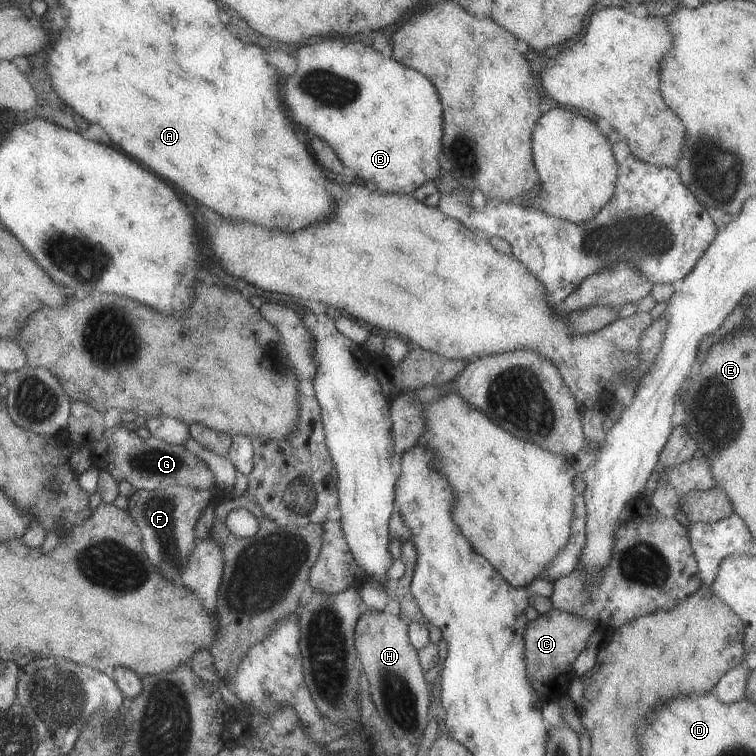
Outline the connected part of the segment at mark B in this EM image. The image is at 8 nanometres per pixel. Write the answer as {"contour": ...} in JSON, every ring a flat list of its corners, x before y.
{"contour":[[321,38,321,42,317,42,313,46,307,45,297,48,294,60,296,64,295,72,289,78,285,78,285,84,283,84,285,110,287,110,287,114,289,114,293,124,297,124,299,128,309,130,313,136,317,136,319,140,323,140,325,144,328,144,343,166,351,168,361,180,373,182,381,192,397,195,412,193,420,186,423,186,427,180,434,181,439,178,440,167,437,163,437,156,443,152,443,134,441,134,443,130,443,118,441,116,443,110,441,102,439,102,439,96,435,94,437,90,433,88,433,84,429,84,429,80,425,80,419,72,401,66,394,58,381,56,379,52,375,52,369,46,363,46,359,42,341,42,341,40,335,40,335,38]]}

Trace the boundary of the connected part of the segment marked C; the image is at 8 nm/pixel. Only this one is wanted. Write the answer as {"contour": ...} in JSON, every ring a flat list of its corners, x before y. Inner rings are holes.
{"contour":[[553,608,540,614,533,621,527,621,523,633,527,678,541,702,556,701,567,694,568,685,573,677,571,664,577,654,585,648,587,638,593,632,593,628,587,620,583,620,580,616]]}

